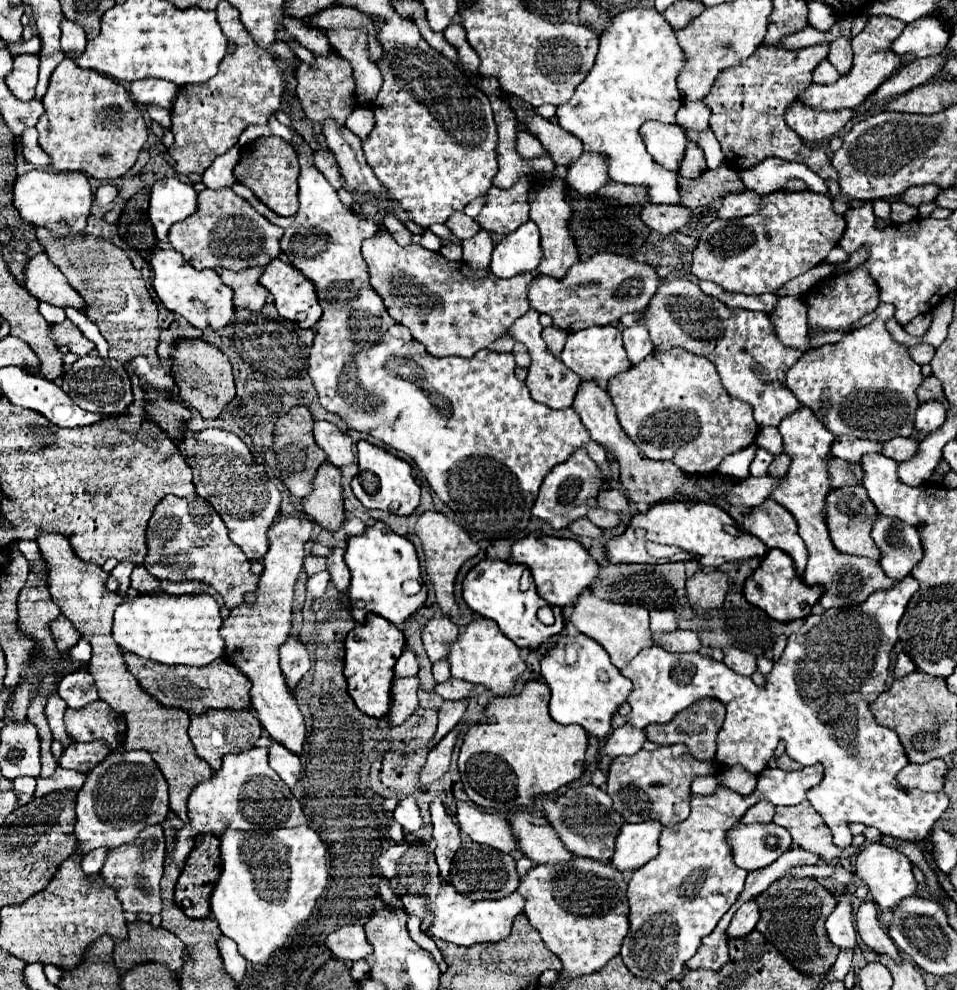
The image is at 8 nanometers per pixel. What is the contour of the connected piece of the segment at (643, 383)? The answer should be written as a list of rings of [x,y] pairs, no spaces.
[[[674,347],[672,351],[652,351],[626,373],[612,377],[608,383],[608,395],[616,407],[622,429],[646,457],[672,461],[686,473],[706,475],[716,471],[724,457],[752,445],[760,429],[752,417],[752,407],[744,401],[732,399],[722,387],[716,367],[706,357],[692,355],[680,347]]]

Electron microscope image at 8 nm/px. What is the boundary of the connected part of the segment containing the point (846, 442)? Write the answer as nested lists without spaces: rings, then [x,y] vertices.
[[[836,437],[836,443],[832,443],[832,455],[852,461],[852,463],[860,463],[862,455],[866,453],[876,453],[880,451],[880,443],[874,441],[866,441],[866,439],[856,439],[856,437]]]

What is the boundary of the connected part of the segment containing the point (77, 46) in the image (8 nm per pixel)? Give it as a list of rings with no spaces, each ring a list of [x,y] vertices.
[[[64,19],[62,21],[62,51],[68,59],[76,61],[86,47],[86,33],[80,25]]]

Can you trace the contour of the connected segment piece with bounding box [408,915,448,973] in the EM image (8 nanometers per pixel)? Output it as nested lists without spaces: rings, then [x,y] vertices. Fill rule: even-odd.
[[[410,915],[410,919],[408,919],[408,930],[410,937],[422,949],[426,950],[428,953],[432,955],[434,960],[438,963],[441,973],[444,973],[447,970],[448,965],[444,961],[442,953],[438,949],[437,945],[434,943],[434,940],[421,930],[421,923],[422,921],[420,921],[420,919],[416,917],[416,915],[414,915],[414,917]]]

